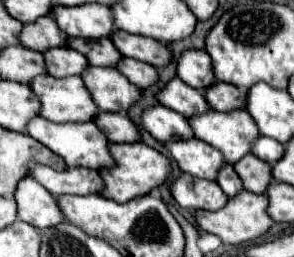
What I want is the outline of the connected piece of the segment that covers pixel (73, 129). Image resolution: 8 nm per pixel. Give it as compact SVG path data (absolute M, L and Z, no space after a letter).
M33 118L27 126L27 134L39 140L43 146L47 146L51 152L59 154L69 168L93 168L93 170L105 170L113 168L115 160L109 152L109 140L107 136L97 128L95 122L87 124L55 124L43 118Z

